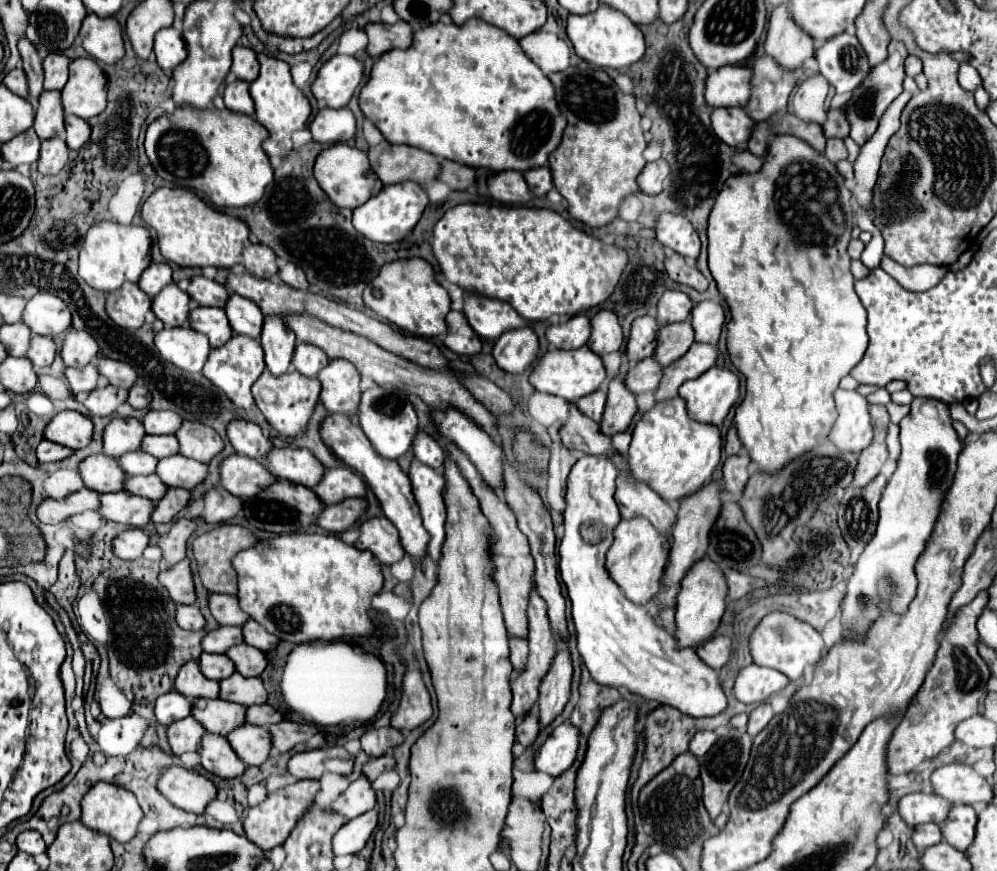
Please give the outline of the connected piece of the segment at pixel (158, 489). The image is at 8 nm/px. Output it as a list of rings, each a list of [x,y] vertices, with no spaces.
[[[151,474],[151,476],[125,476],[123,490],[133,492],[143,498],[149,498],[149,500],[159,500],[159,496],[163,496],[167,486],[163,486],[163,482],[155,474]]]

